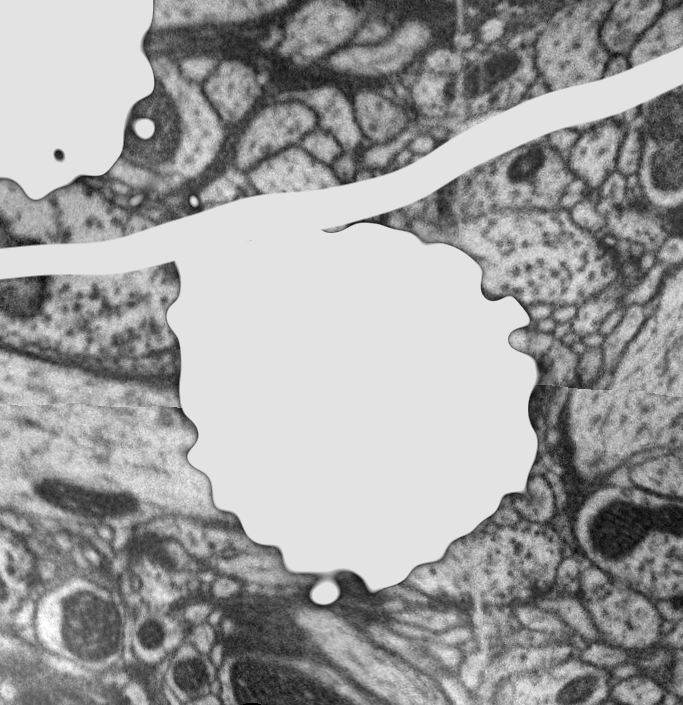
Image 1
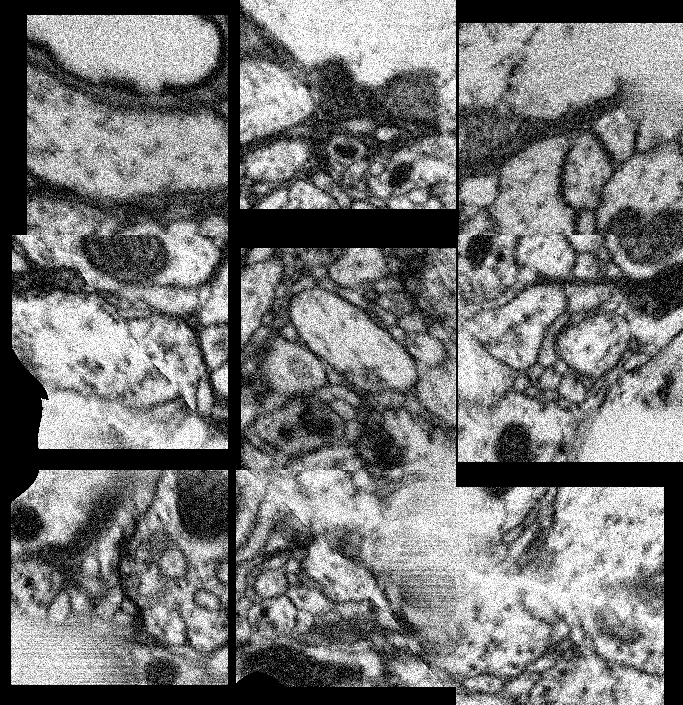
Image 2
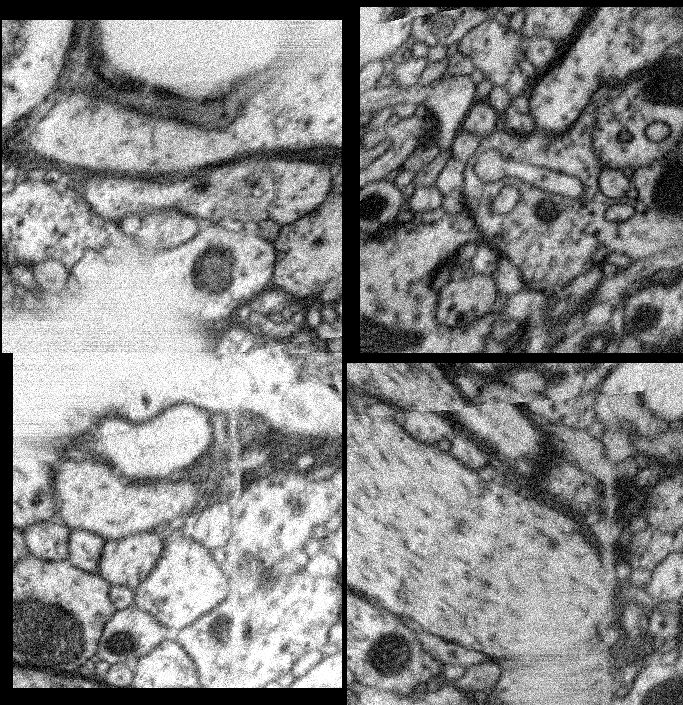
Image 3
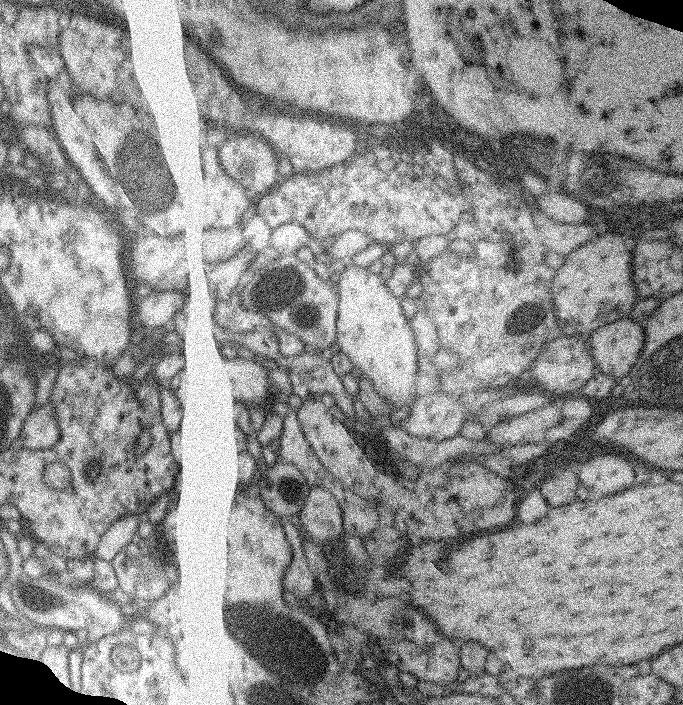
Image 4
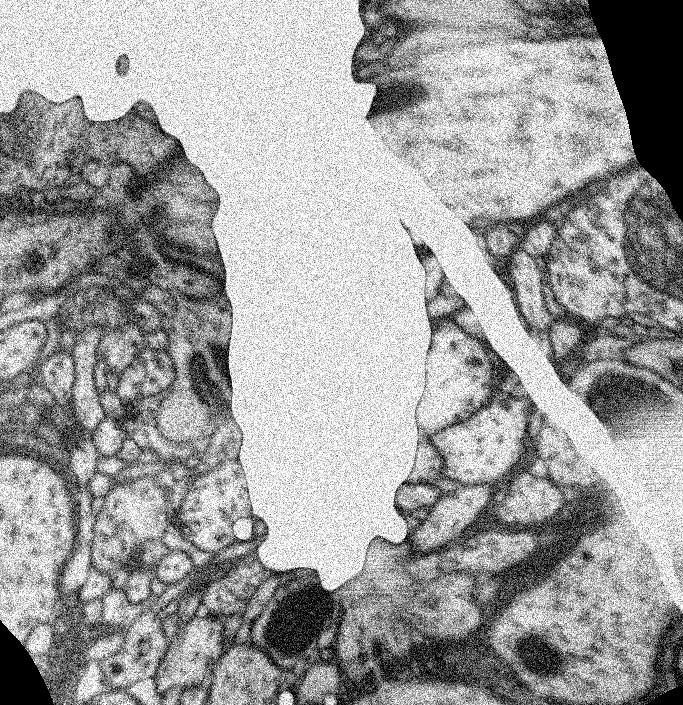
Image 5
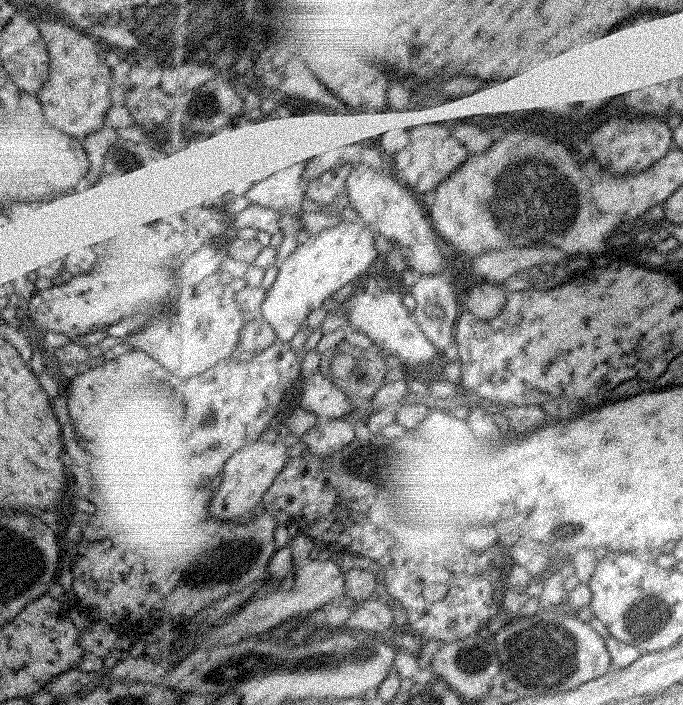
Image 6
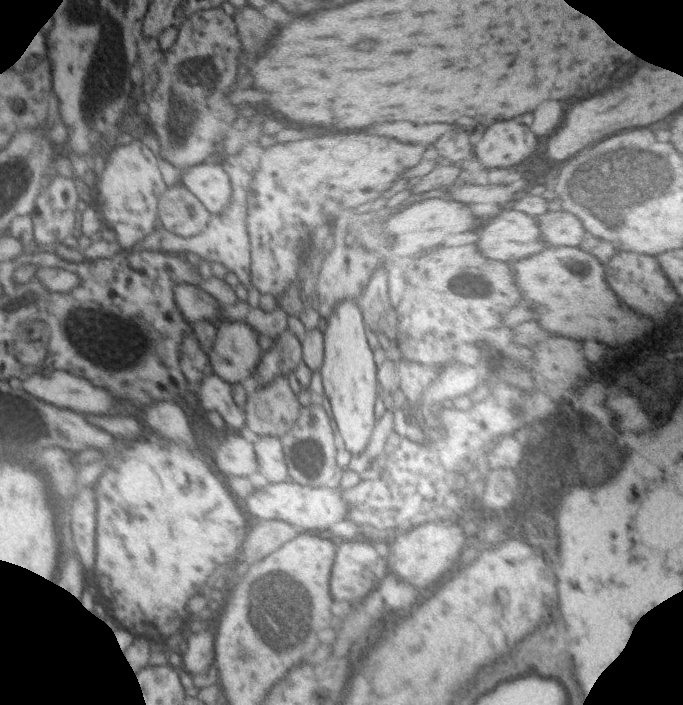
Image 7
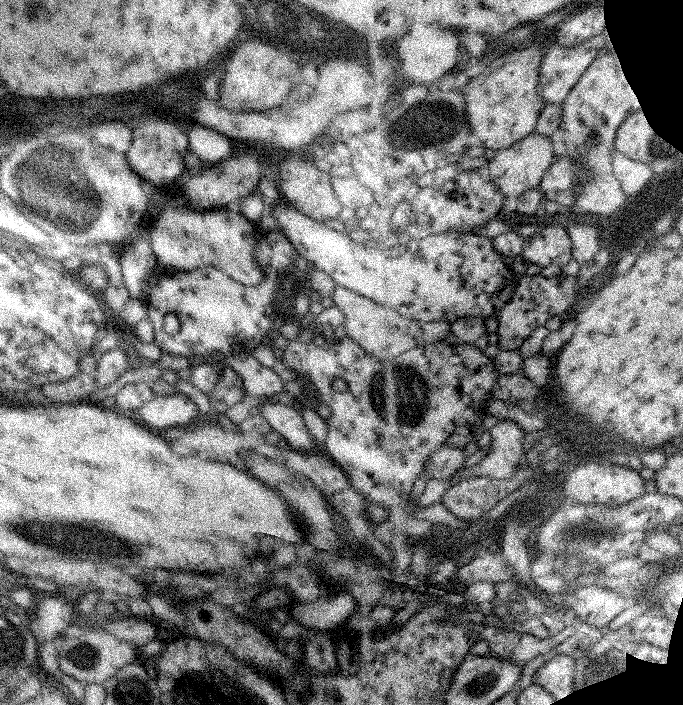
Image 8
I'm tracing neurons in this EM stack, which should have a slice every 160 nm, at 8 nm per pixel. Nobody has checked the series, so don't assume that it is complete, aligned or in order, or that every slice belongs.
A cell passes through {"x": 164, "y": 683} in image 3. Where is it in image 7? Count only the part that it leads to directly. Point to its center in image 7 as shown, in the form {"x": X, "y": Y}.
{"x": 509, "y": 237}

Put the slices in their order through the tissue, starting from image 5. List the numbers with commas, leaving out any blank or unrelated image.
5, 8, 1, 6, 2, 7, 4, 3

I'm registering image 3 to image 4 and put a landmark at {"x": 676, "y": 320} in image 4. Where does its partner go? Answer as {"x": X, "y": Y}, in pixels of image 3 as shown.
{"x": 80, "y": 592}

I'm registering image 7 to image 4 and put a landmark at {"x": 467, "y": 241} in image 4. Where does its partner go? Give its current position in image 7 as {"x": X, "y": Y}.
{"x": 451, "y": 389}

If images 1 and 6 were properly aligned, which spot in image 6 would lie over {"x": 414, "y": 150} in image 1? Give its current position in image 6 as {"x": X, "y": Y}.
{"x": 229, "y": 215}

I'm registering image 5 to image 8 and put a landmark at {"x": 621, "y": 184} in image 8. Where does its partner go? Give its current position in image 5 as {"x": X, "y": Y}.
{"x": 100, "y": 665}

